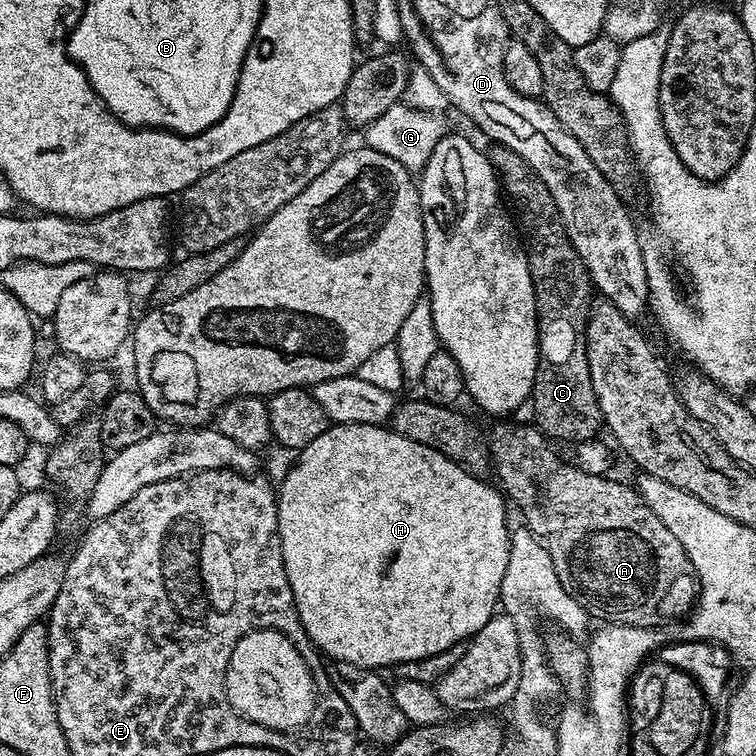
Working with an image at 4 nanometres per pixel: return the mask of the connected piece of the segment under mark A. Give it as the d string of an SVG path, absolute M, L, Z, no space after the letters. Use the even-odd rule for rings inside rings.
M512 422L493 423L496 425L489 432L486 432L490 464L494 472L496 468L496 476L500 479L498 484L503 495L511 503L513 500L520 507L520 512L524 515L523 523L540 539L546 554L550 554L550 562L554 562L554 570L558 570L558 582L562 582L562 590L566 590L566 594L570 594L570 598L574 598L574 602L578 602L578 606L586 609L593 621L600 620L596 622L603 622L605 625L625 624L631 628L659 628L669 622L676 622L687 617L696 603L698 577L692 570L692 563L688 560L686 550L682 550L682 542L678 542L678 538L674 538L674 534L670 534L670 530L666 530L666 526L662 526L662 518L658 518L658 514L654 514L654 510L650 510L650 506L646 506L646 502L640 497L639 491L633 485L631 488L628 484L619 484L616 480L607 480L604 476L595 476L597 474L595 471L577 468L575 463L568 461L567 464L566 461L559 460L556 457L555 450L551 448L553 445L549 443L535 423L527 422L528 424L516 425L508 423Z

